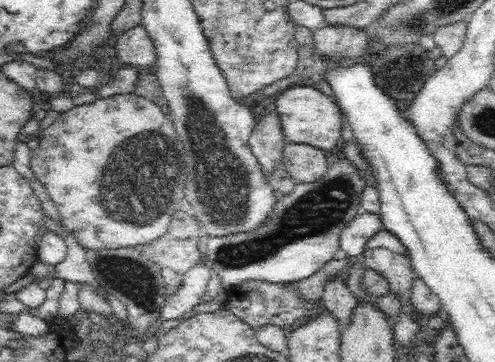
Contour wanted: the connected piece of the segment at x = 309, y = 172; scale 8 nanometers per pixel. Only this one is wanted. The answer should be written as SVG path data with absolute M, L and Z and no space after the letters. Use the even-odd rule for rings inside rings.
M285 143L283 149L283 168L291 175L294 183L307 183L318 180L327 170L328 162L324 151L309 144Z

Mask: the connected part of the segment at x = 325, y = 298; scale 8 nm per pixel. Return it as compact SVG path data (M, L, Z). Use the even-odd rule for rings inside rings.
M340 276L328 281L320 299L328 311L338 319L341 328L349 323L357 299L348 289L344 277Z

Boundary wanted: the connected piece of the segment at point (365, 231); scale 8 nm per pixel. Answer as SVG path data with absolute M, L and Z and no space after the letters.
M362 213L355 216L341 233L340 248L351 259L361 257L366 242L383 230L380 215L374 213Z

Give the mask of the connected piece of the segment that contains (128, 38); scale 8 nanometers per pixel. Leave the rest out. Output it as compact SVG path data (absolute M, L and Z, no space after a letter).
M142 24L125 30L113 40L113 43L121 64L148 68L156 62L155 46Z

